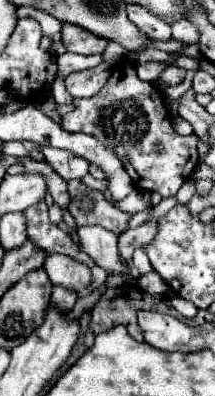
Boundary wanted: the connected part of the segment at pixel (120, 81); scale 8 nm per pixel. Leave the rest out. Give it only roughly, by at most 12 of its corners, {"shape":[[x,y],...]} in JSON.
{"shape":[[131,61],[61,119],[101,139],[139,189],[175,197],[199,137]]}

